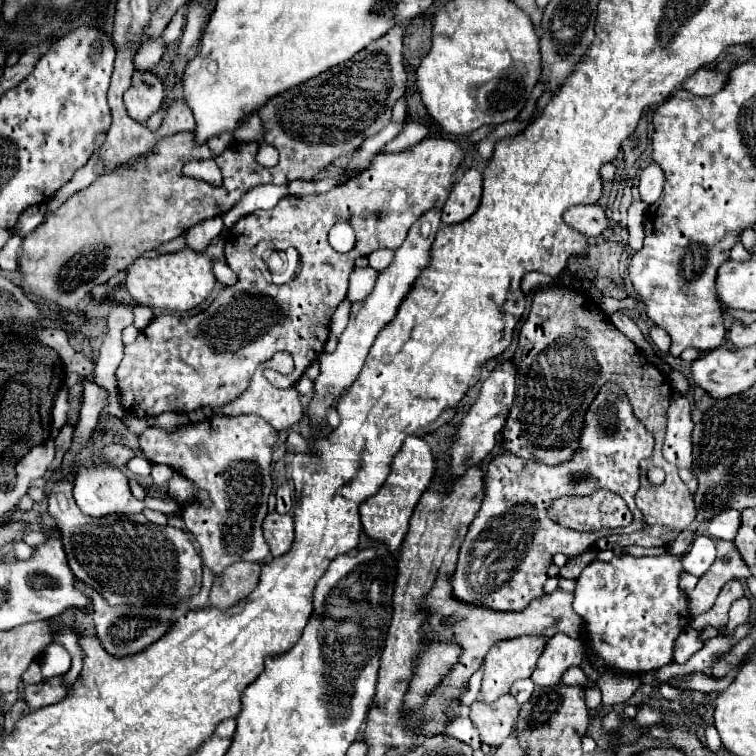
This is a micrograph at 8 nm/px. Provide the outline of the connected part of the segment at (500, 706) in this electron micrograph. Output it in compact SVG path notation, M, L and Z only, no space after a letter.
M503 695L493 703L475 701L471 705L471 721L479 729L481 741L491 747L499 747L513 731L517 723L519 705L513 695Z

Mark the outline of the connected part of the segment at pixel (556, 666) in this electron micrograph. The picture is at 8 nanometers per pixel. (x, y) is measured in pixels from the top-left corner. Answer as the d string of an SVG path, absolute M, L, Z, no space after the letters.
M564 633L554 635L551 639L547 639L547 645L545 645L545 649L543 649L543 653L541 653L541 659L537 661L537 667L535 667L533 675L531 675L533 683L539 685L539 687L555 687L555 685L561 681L561 675L563 675L569 667L581 663L583 655L585 655L585 647L583 647L580 639L573 639Z

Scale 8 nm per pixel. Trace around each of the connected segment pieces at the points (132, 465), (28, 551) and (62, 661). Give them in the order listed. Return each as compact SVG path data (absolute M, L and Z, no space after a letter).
M133 457L125 467L131 475L137 475L137 477L147 477L151 473L151 468L152 463L149 463L149 459L145 457Z
M23 540L14 543L15 557L19 560L27 560L33 556L34 549L27 545Z
M57 643L48 645L41 657L42 676L45 679L61 677L69 671L69 667L71 667L71 655L67 653L67 649Z

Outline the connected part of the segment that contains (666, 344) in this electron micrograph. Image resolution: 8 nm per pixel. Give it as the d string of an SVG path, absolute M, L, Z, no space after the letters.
M657 325L649 329L649 339L651 339L653 345L657 347L657 351L661 351L661 353L667 353L669 347L671 347L669 335L665 333L665 329L661 329L661 327L657 327Z

